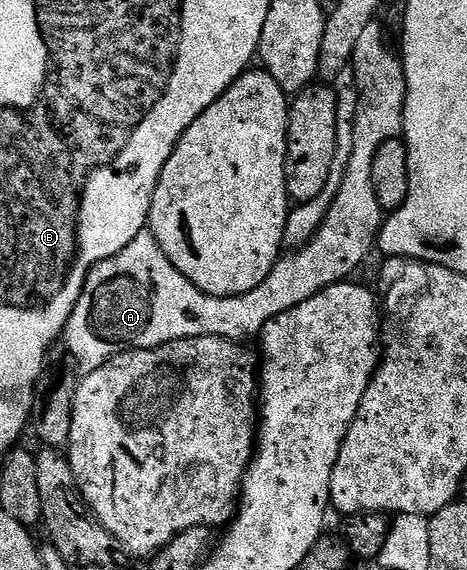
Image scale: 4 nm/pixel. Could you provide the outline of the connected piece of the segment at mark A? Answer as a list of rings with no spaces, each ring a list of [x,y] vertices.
[[[377,19],[367,23],[367,31],[360,36],[359,43],[355,43],[351,68],[355,75],[359,103],[355,111],[351,163],[347,163],[339,195],[335,195],[319,231],[315,231],[311,240],[293,251],[290,257],[282,256],[267,279],[251,295],[240,297],[212,297],[199,291],[199,287],[195,287],[195,283],[186,279],[174,267],[171,259],[167,259],[153,234],[143,231],[118,253],[90,269],[83,291],[65,325],[63,341],[69,344],[74,357],[72,360],[82,374],[103,367],[112,357],[124,353],[126,349],[154,349],[188,337],[245,339],[248,333],[256,334],[270,317],[278,317],[283,311],[302,305],[316,293],[322,293],[328,285],[338,284],[354,276],[352,273],[364,263],[365,256],[375,249],[383,224],[383,210],[375,195],[375,183],[371,183],[371,163],[375,163],[375,151],[379,151],[385,141],[400,138],[405,124],[405,72],[400,56],[385,46],[385,33],[380,27],[380,20]]]

